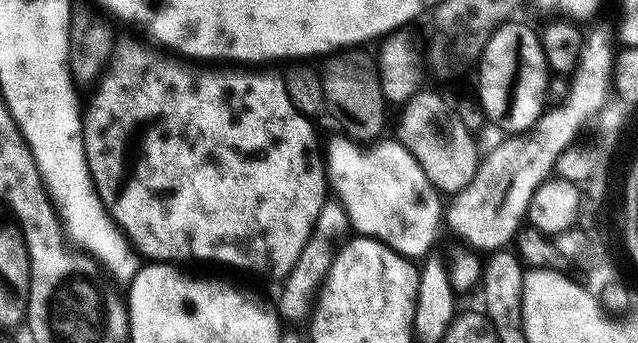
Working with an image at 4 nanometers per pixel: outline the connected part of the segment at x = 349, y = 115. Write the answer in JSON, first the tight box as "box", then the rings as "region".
{"box":[319,48,387,144],"region":[[[346,48],[328,55],[319,73],[324,88],[324,98],[329,112],[340,120],[344,133],[362,144],[376,141],[385,124],[387,103],[382,96],[378,67],[371,54],[361,48]]]}

